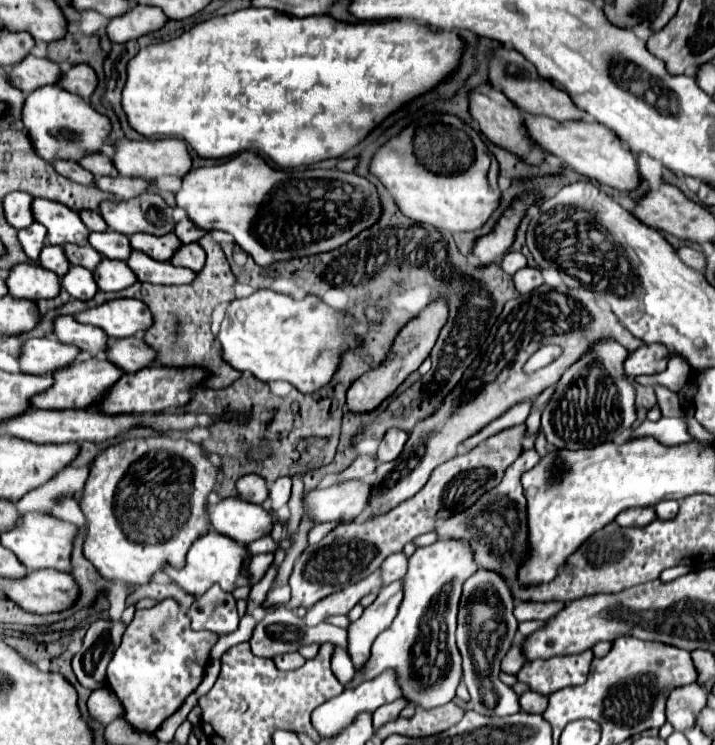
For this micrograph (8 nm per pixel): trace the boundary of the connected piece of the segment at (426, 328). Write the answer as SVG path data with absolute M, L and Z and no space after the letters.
M437 300L433 304L429 304L425 310L421 310L421 314L411 320L397 336L397 342L391 350L391 356L389 356L389 362L385 362L385 366L381 366L381 370L373 370L373 374L367 374L365 378L361 378L361 382L355 382L349 392L347 392L347 408L349 412L353 414L359 414L359 412L371 412L375 410L385 398L389 398L403 382L405 378L415 372L423 360L429 356L437 336L439 336L439 330L443 328L445 324L445 318L447 318L447 306L445 306L445 300Z

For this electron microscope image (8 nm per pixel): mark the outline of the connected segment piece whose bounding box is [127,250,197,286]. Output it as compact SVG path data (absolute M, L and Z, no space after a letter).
M139 250L131 252L127 264L137 274L139 282L149 282L149 284L181 286L181 284L191 284L193 278L197 276L193 270L177 268L171 262L157 262L147 254L141 254Z

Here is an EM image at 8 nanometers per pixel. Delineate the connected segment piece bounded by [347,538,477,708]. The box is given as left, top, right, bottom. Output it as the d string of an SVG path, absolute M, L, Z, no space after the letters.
M441 538L431 546L417 548L417 552L409 558L409 572L403 580L403 602L399 606L399 614L395 616L393 624L383 630L371 648L371 658L367 660L365 668L355 674L353 682L347 688L355 688L357 684L375 678L387 668L393 668L399 676L399 684L403 688L403 696L419 706L419 708L435 708L447 704L455 696L455 688L461 680L461 654L455 646L455 626L457 626L457 608L461 598L463 582L477 572L477 564L473 560L473 548L467 540L455 538Z

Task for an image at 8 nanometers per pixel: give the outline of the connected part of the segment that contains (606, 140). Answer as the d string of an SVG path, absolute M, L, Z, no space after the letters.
M533 116L527 120L527 130L531 138L549 154L559 156L575 172L597 180L599 184L611 186L619 192L631 192L639 188L641 174L637 166L637 156L623 148L621 140L613 130L601 126L595 120L577 120L577 122L557 122L545 116Z

